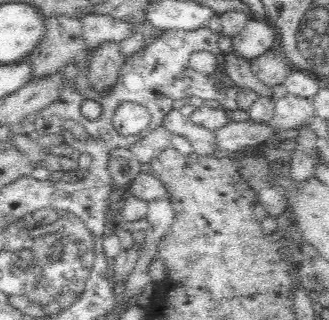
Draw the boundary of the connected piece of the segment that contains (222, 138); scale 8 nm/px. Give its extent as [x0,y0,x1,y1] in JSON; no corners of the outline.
[213,121,278,152]

